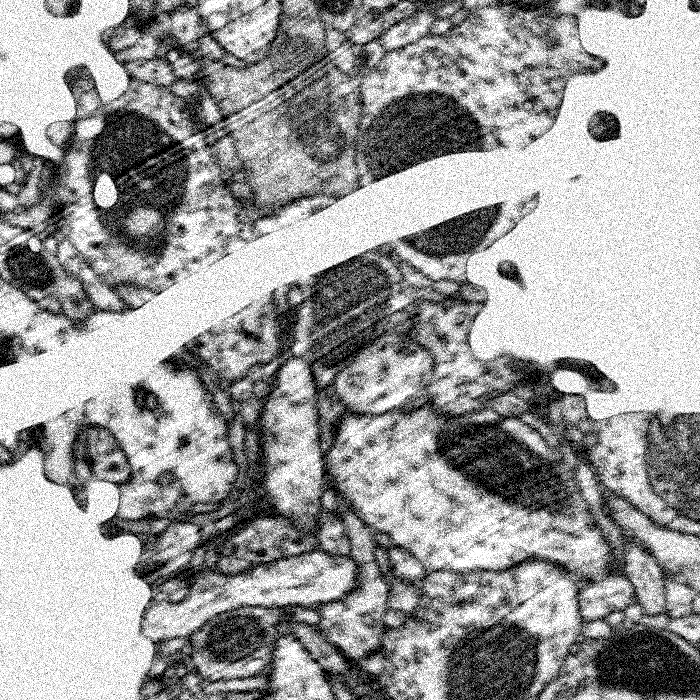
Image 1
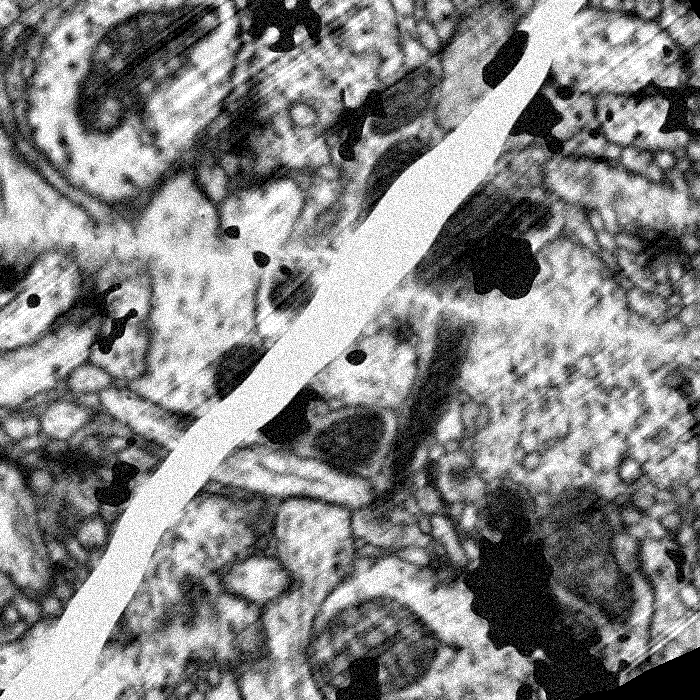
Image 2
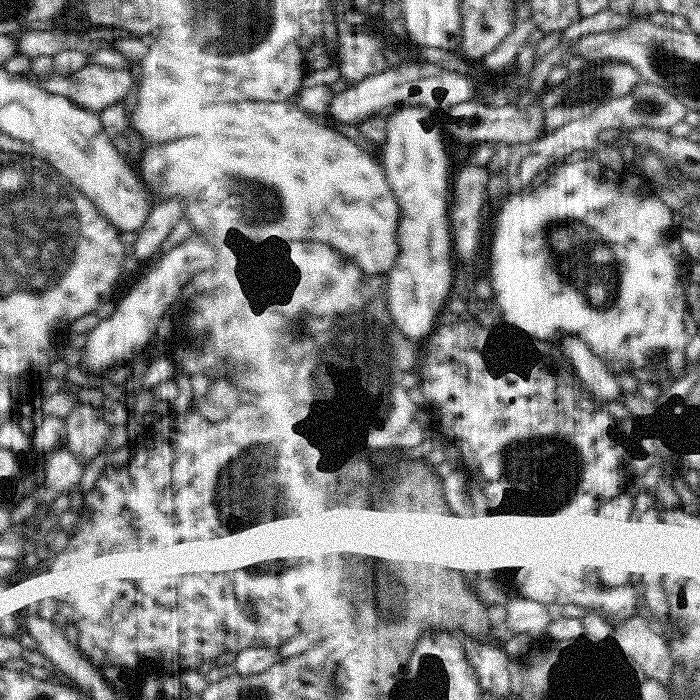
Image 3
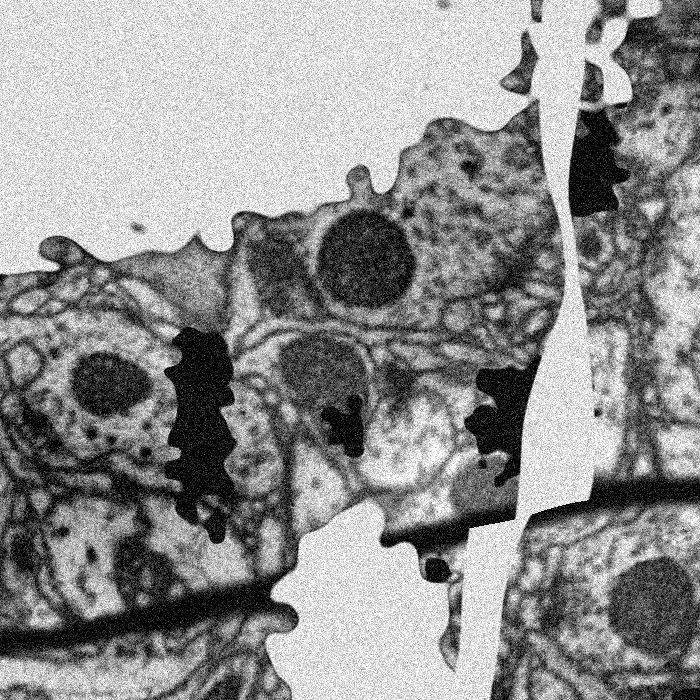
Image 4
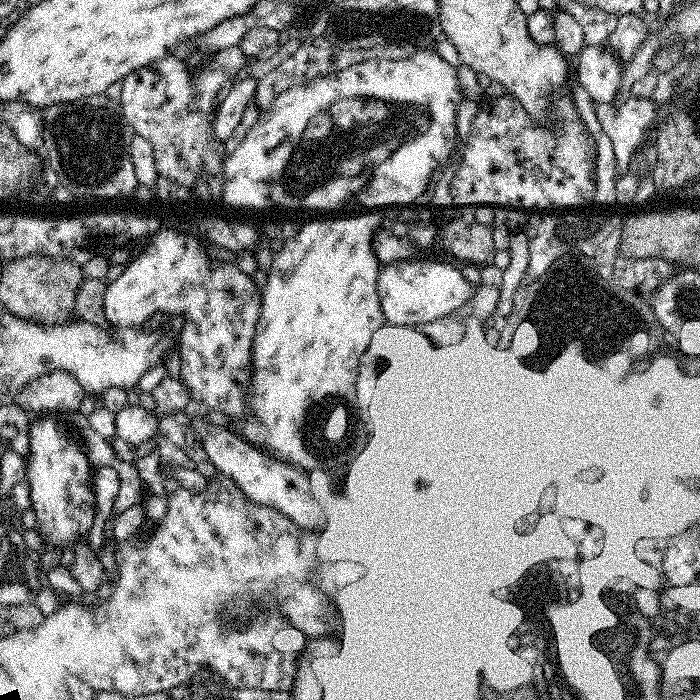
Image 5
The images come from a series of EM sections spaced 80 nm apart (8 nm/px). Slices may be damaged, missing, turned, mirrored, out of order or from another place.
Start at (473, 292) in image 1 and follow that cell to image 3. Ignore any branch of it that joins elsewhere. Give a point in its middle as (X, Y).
(217, 402)

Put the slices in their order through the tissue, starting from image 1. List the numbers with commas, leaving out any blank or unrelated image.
1, 3, 4, 2, 5

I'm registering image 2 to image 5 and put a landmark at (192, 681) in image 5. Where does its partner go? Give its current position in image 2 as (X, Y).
(190, 681)

